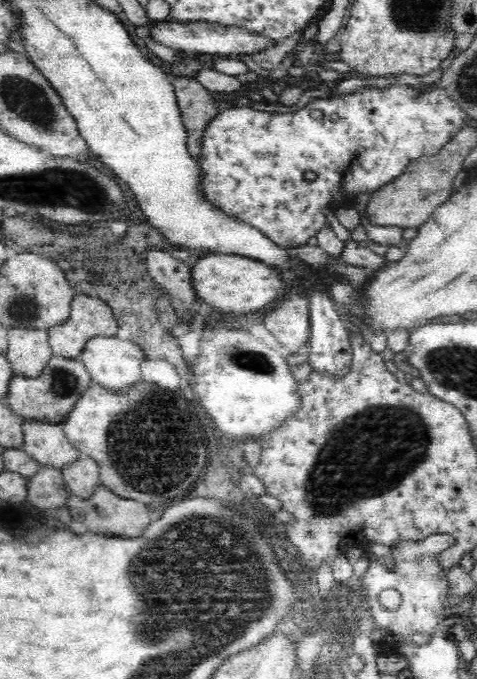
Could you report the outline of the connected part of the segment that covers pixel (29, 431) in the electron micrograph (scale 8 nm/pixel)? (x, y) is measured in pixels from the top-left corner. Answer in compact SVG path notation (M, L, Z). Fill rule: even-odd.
M26 420L22 422L22 430L24 452L43 468L62 471L62 468L68 468L83 458L83 455L69 444L60 424Z

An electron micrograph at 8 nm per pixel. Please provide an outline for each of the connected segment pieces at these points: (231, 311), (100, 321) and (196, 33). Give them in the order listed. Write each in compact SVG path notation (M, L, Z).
M201 255L189 269L189 284L195 296L224 317L242 316L266 308L272 304L283 288L283 282L277 278L275 272L271 272L267 266L255 260L242 256Z
M92 293L75 296L72 302L70 321L62 327L53 329L49 336L49 344L54 356L66 360L78 360L87 350L87 345L97 339L116 339L119 335L120 323L115 320L112 309Z
M173 20L171 23L157 21L156 25L152 27L152 33L154 33L154 37L156 37L158 41L166 46L172 47L174 50L216 53L221 56L228 56L232 53L250 56L252 56L252 54L262 54L262 52L268 52L268 50L276 48L281 41L280 39L262 35L262 33L257 33L244 27L224 25L206 20Z

